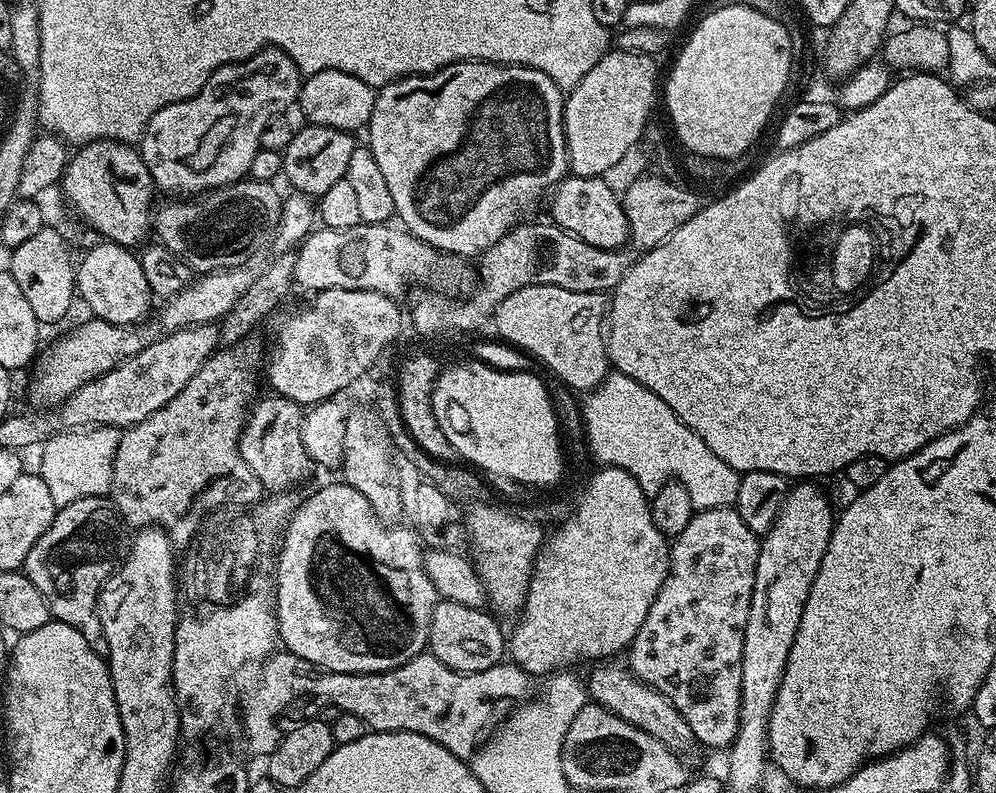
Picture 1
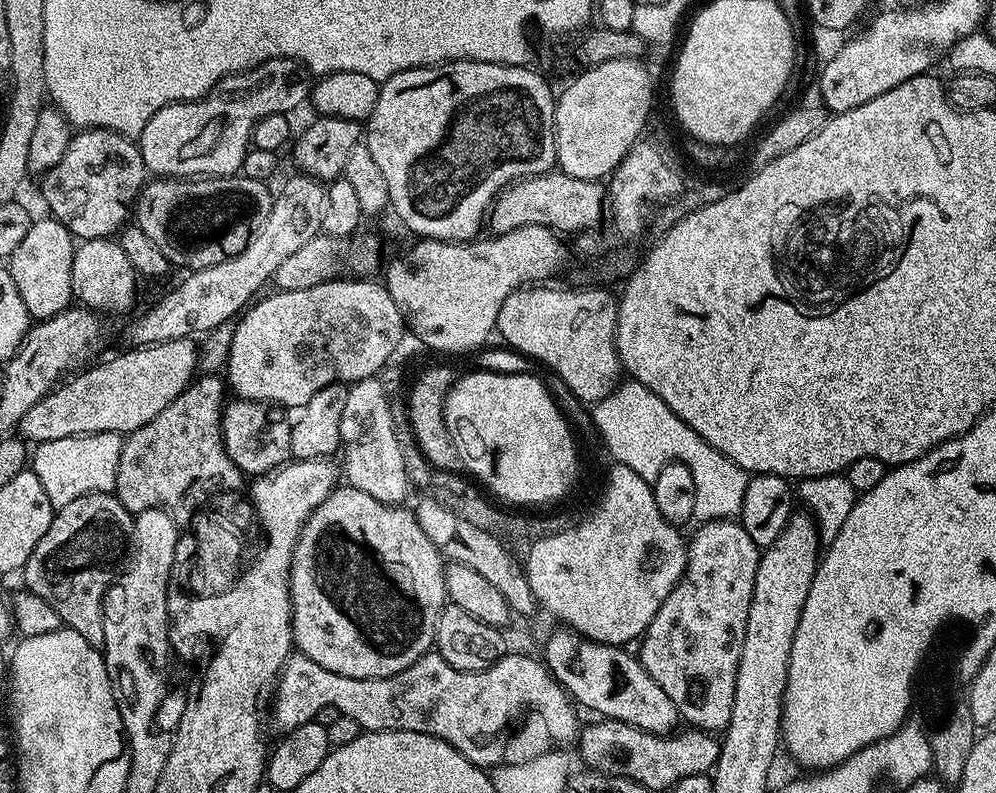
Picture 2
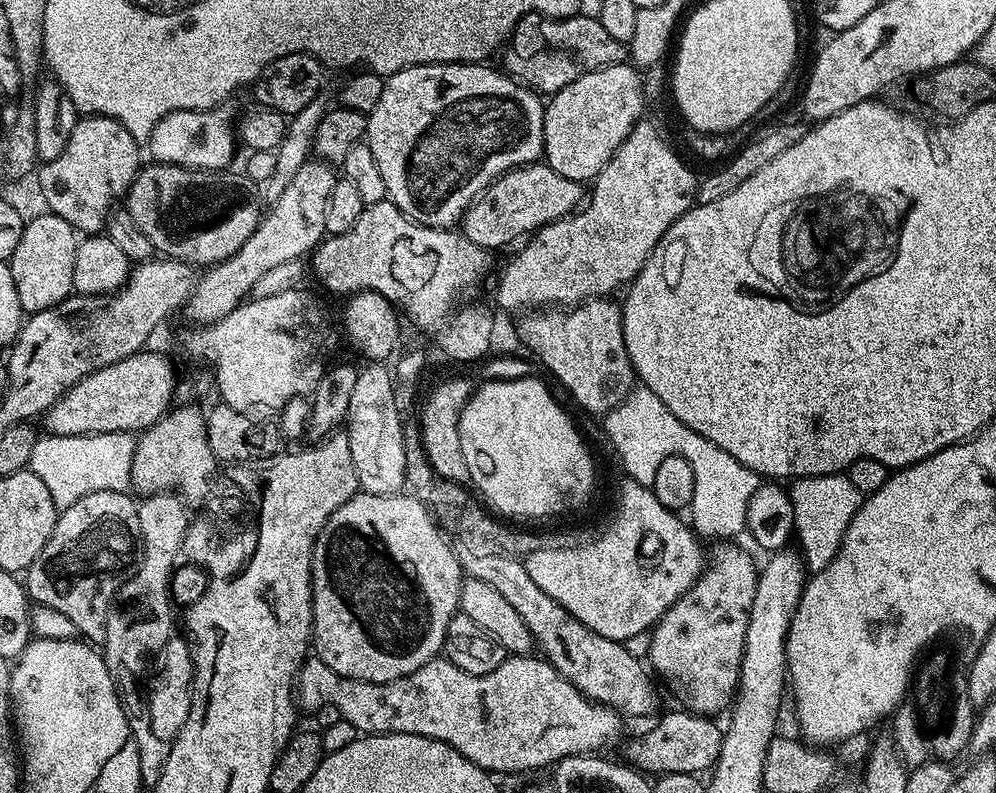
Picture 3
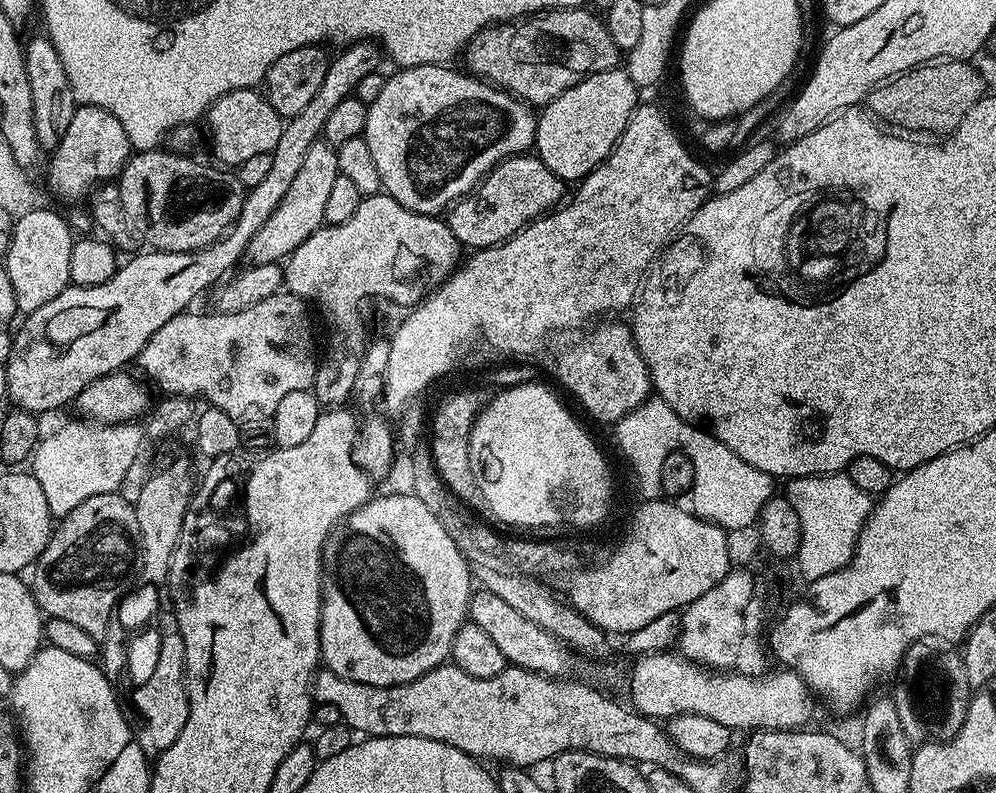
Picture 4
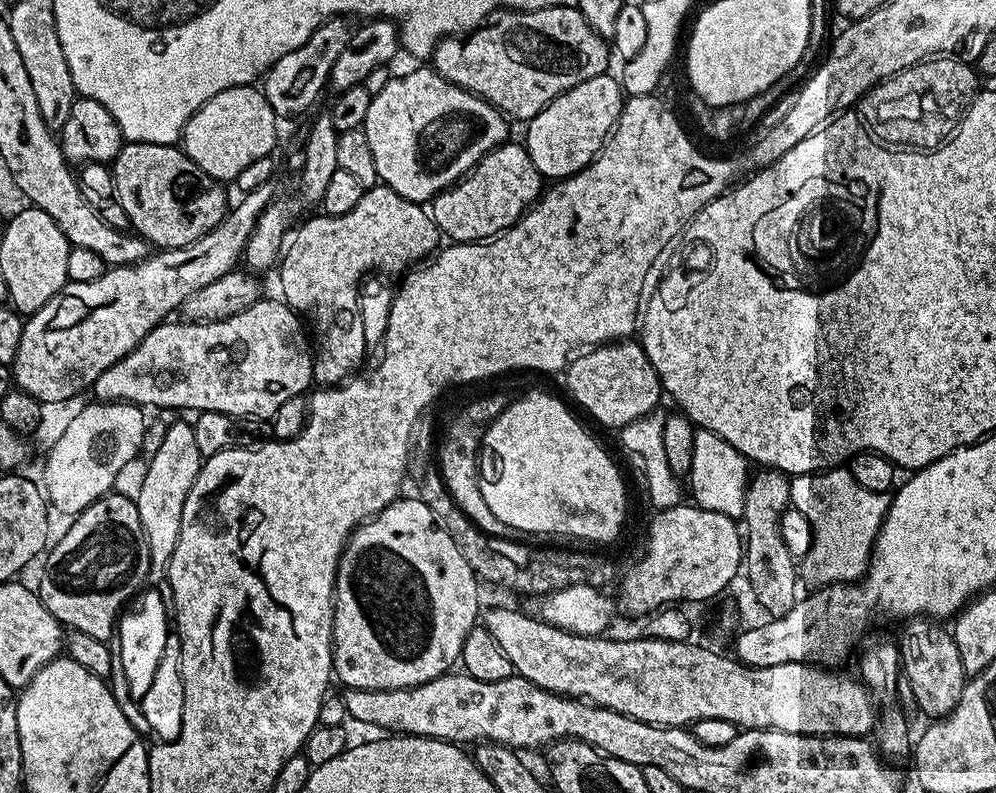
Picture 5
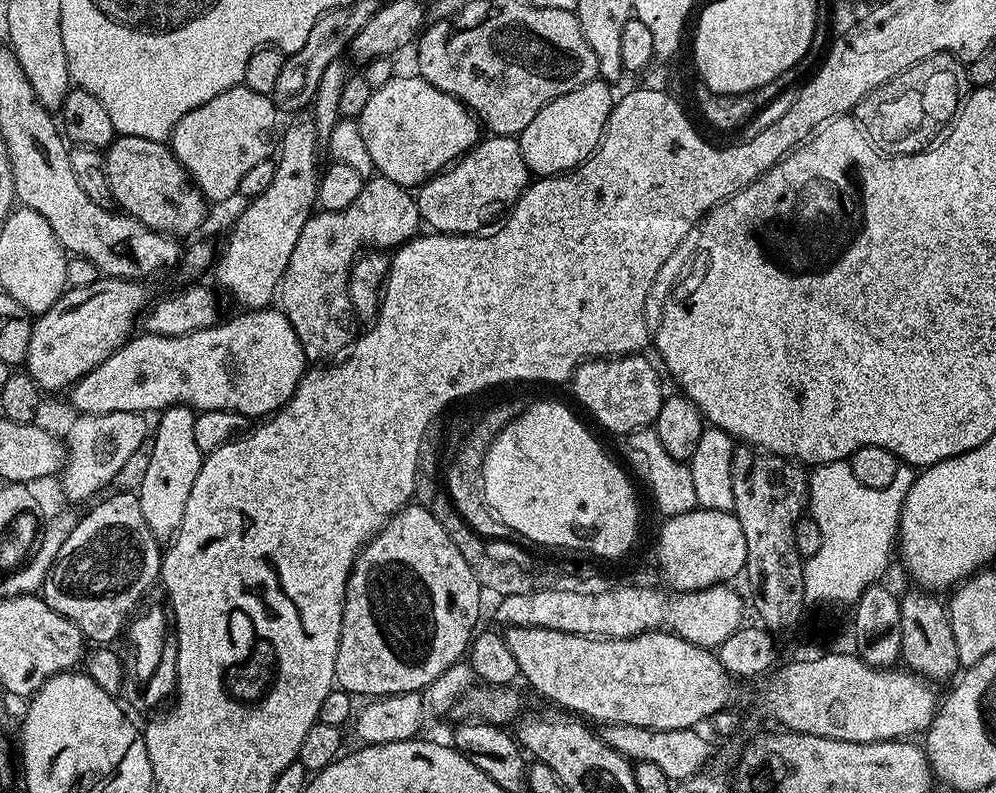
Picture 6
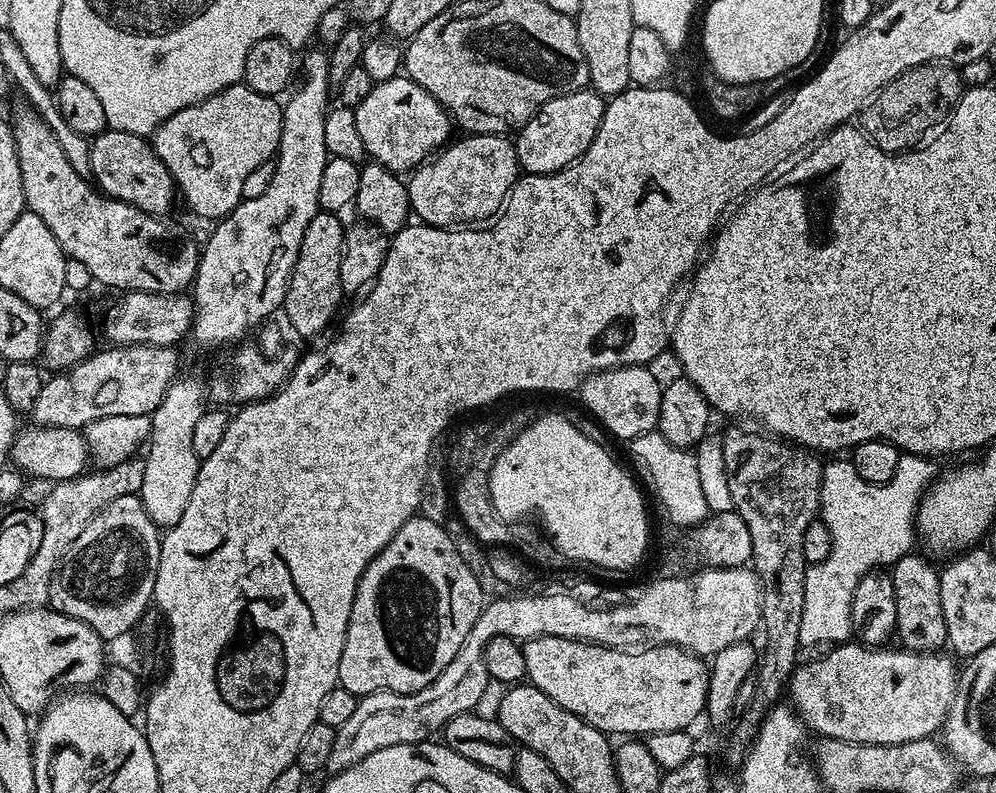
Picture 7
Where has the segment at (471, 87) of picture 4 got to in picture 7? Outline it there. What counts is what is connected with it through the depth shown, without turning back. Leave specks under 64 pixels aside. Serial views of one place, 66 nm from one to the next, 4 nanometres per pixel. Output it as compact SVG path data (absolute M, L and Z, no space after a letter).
M397 74L389 80L373 83L370 94L366 94L366 98L355 109L358 118L358 135L362 138L365 153L375 163L386 166L397 174L408 174L419 168L433 153L449 143L453 135L451 132L454 124L448 113L444 111L444 107L429 92L422 90L422 86L418 86L404 74Z

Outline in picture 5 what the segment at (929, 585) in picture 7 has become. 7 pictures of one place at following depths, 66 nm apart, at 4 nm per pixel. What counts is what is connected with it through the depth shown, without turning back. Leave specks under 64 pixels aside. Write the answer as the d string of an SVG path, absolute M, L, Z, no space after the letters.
M912 618L901 627L905 628L898 635L900 667L906 687L912 692L914 704L932 716L928 718L933 721L943 720L952 713L954 706L958 706L958 698L962 698L966 683L958 646L951 631L940 624L943 623L932 618Z

